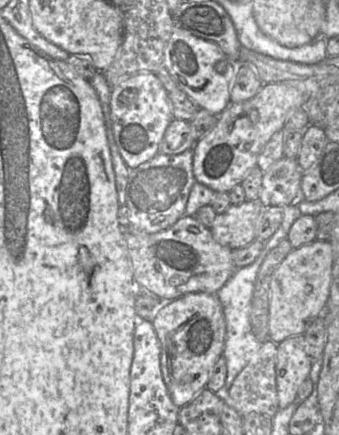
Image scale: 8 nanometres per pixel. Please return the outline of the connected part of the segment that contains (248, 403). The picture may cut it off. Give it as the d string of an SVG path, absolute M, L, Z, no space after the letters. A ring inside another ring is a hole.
M271 339L264 342L257 354L236 376L227 396L227 403L241 416L251 413L268 415L273 418L279 410L276 385L277 344Z

